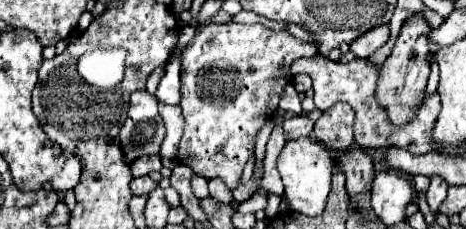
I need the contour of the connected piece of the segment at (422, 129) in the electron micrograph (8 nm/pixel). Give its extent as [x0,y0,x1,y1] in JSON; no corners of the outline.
[291,55,439,155]

